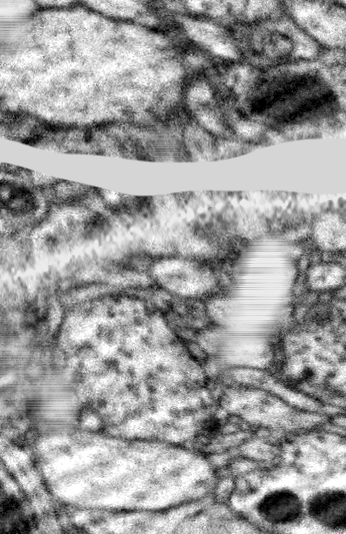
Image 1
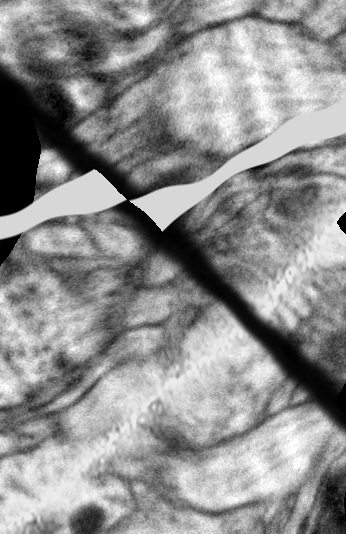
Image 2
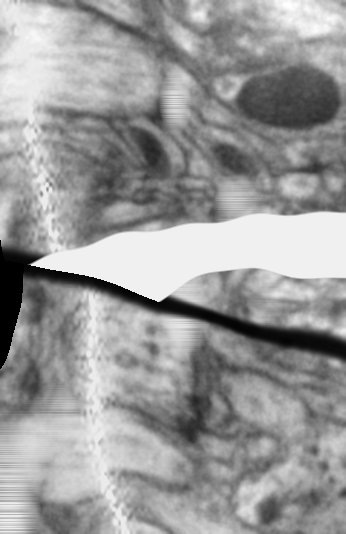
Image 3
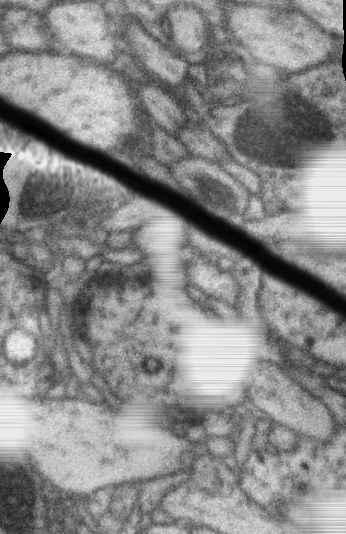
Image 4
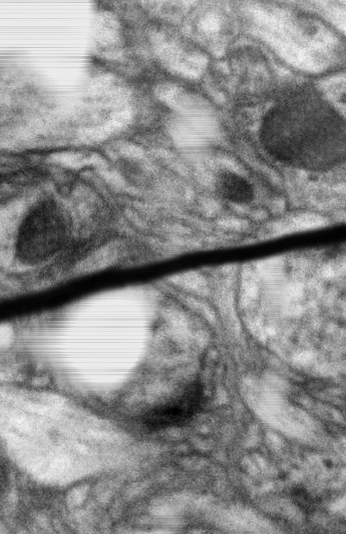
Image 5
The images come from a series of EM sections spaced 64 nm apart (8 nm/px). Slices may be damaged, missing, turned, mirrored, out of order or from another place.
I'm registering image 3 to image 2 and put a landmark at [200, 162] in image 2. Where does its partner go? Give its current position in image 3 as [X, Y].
[132, 125]

